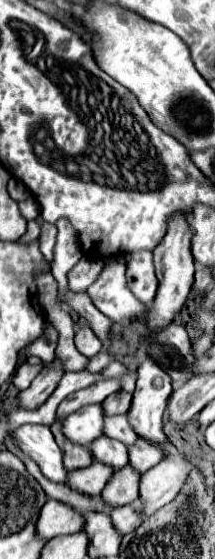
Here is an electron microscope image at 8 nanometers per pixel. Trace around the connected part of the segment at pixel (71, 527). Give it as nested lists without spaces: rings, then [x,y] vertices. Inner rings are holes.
[[[49,499],[43,505],[43,511],[37,523],[39,537],[43,539],[53,539],[55,535],[65,535],[65,533],[77,533],[83,527],[85,527],[83,515],[77,509],[55,499]]]

